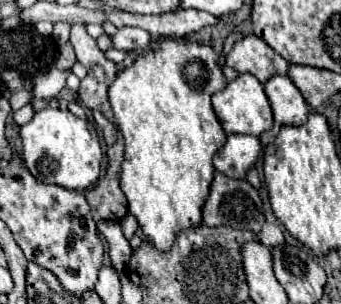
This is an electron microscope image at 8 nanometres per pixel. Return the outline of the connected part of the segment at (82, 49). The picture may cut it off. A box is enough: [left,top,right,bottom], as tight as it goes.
[71,22,117,122]

